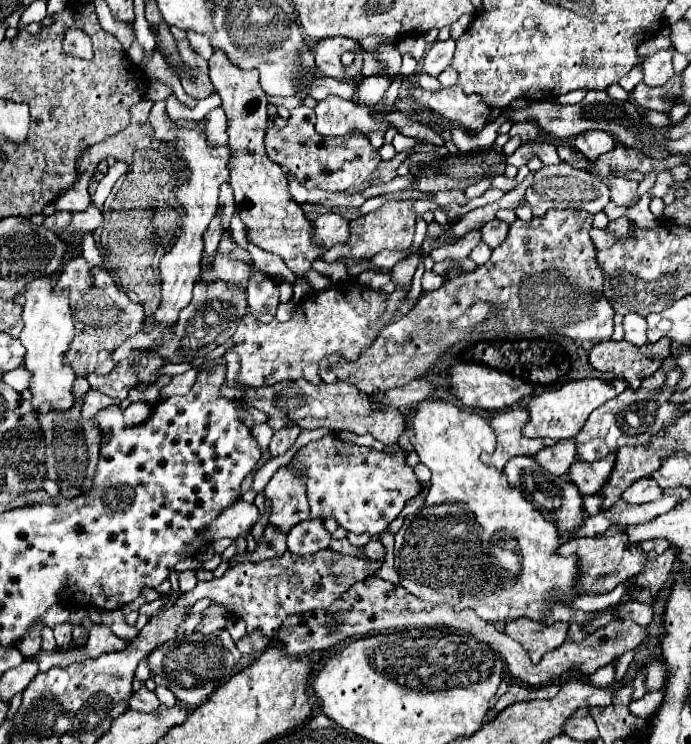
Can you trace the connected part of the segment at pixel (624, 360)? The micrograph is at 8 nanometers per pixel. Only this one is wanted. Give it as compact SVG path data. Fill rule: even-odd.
M670 339L646 343L636 347L628 341L602 341L592 347L588 363L596 371L610 371L616 377L624 379L632 389L640 385L640 379L652 375L660 369L664 357L670 355Z

